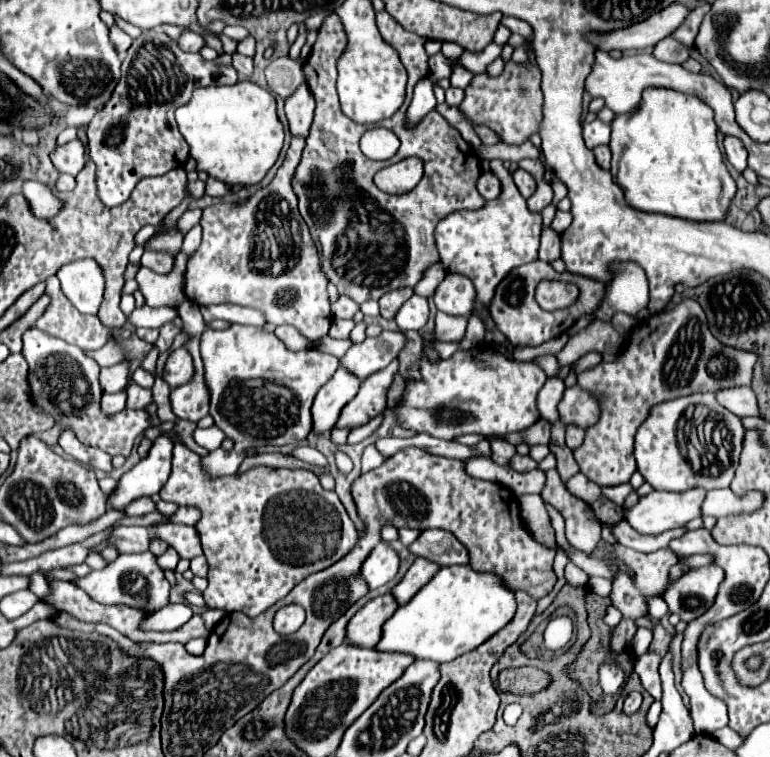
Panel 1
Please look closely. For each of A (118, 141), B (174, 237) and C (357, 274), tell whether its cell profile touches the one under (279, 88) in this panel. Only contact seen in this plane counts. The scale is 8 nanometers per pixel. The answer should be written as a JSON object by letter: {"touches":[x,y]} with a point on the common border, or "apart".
{"A":"apart","B":"apart","C":{"touches":[303,72]}}

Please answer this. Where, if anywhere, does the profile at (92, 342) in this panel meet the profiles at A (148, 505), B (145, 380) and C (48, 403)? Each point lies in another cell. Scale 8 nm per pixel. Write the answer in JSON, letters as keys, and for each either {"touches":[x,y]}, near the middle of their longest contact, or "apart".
{"A":"apart","B":"apart","C":{"touches":[59,337]}}

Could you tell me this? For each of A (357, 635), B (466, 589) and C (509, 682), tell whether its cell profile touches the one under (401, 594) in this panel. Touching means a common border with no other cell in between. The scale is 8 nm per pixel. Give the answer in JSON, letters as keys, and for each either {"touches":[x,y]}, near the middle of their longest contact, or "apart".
{"A":{"touches":[395,598]},"B":{"touches":[420,588]},"C":"apart"}

